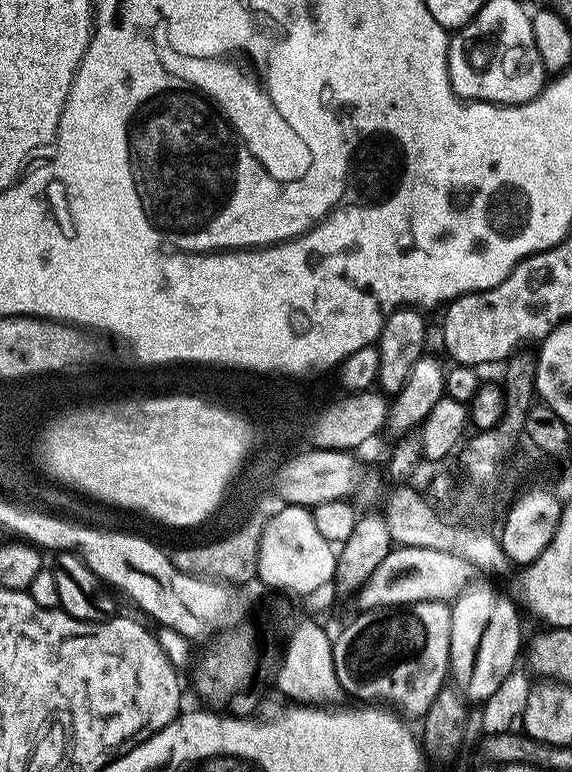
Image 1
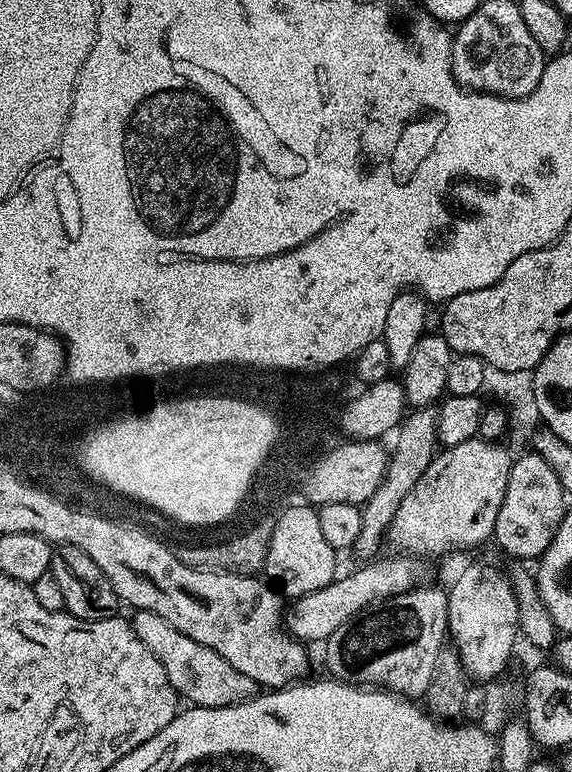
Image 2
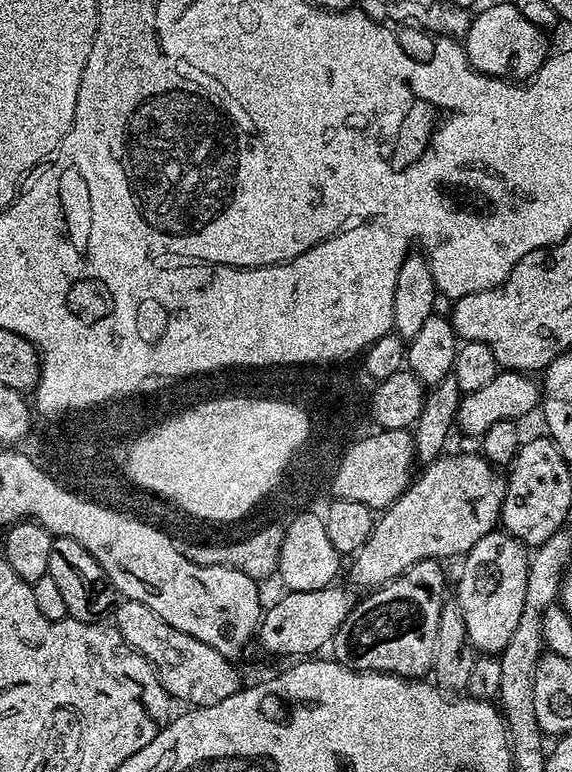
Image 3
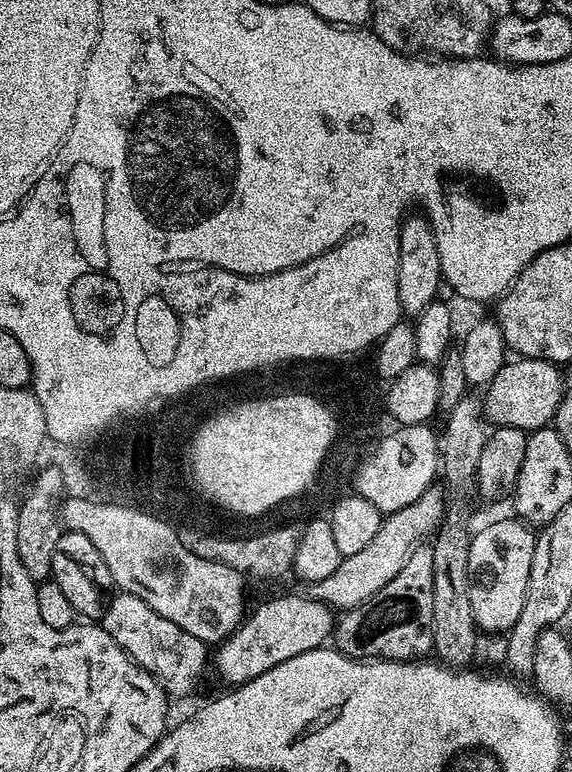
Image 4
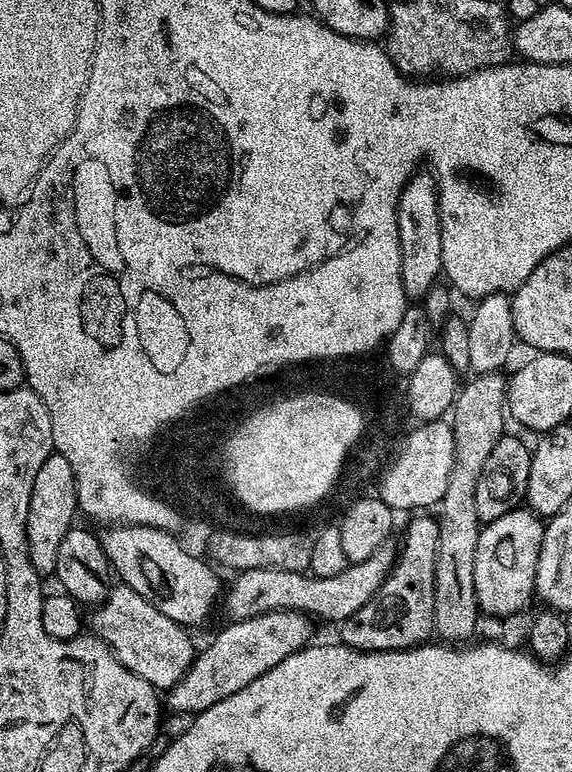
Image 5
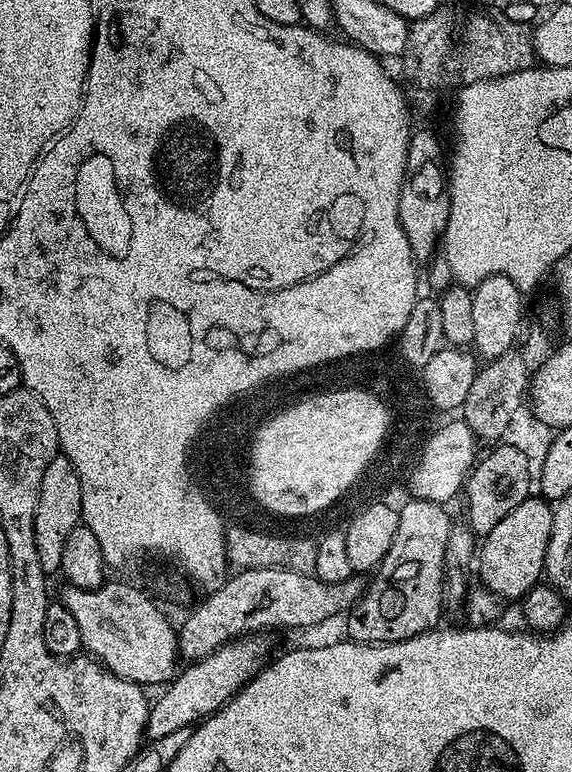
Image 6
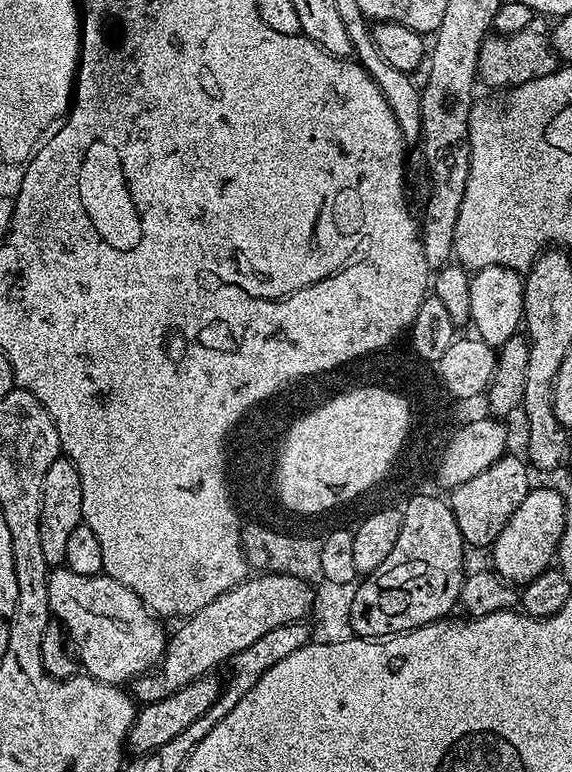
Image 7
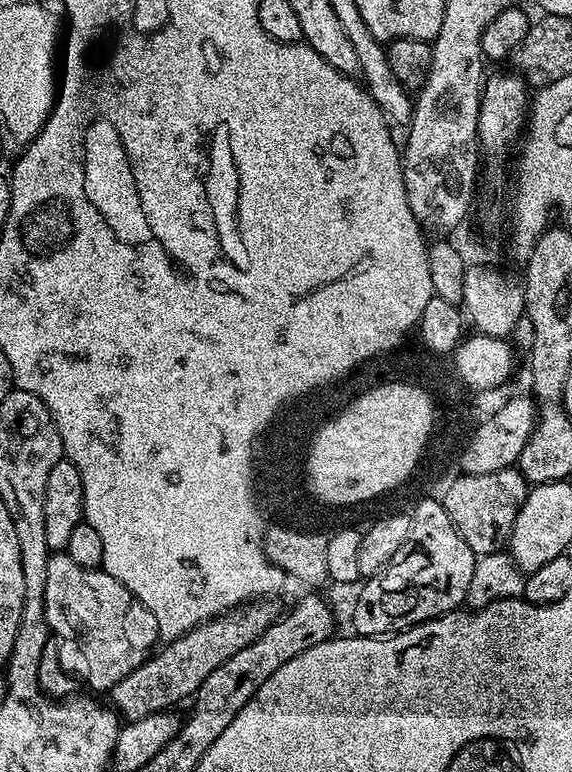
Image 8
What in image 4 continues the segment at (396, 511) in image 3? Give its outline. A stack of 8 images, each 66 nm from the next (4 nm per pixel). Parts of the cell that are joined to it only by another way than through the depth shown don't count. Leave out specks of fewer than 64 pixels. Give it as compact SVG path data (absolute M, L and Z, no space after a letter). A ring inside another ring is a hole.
M430 487L426 494L422 494L422 498L418 498L418 502L410 502L410 506L402 506L402 510L387 513L382 526L378 526L378 534L374 534L366 550L343 557L338 570L334 570L330 578L322 578L307 585L307 595L333 610L357 608L374 598L374 594L378 594L378 590L382 590L386 582L390 582L390 578L394 578L394 574L406 566L414 549L425 543L424 536L431 537L439 529L445 518L446 500L444 502L444 496L438 488Z

